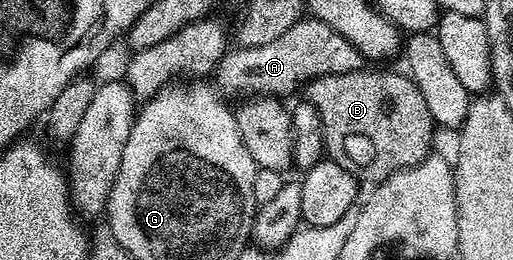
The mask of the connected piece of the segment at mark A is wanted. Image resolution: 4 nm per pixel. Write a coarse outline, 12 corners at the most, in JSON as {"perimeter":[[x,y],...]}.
{"perimeter":[[308,16],[281,39],[232,48],[213,77],[283,99],[365,58]]}

